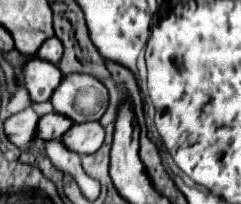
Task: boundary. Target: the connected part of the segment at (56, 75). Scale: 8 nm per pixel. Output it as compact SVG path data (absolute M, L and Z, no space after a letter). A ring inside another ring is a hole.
M30 58L22 70L26 88L30 92L32 102L46 102L62 82L62 72L58 66L42 60Z

